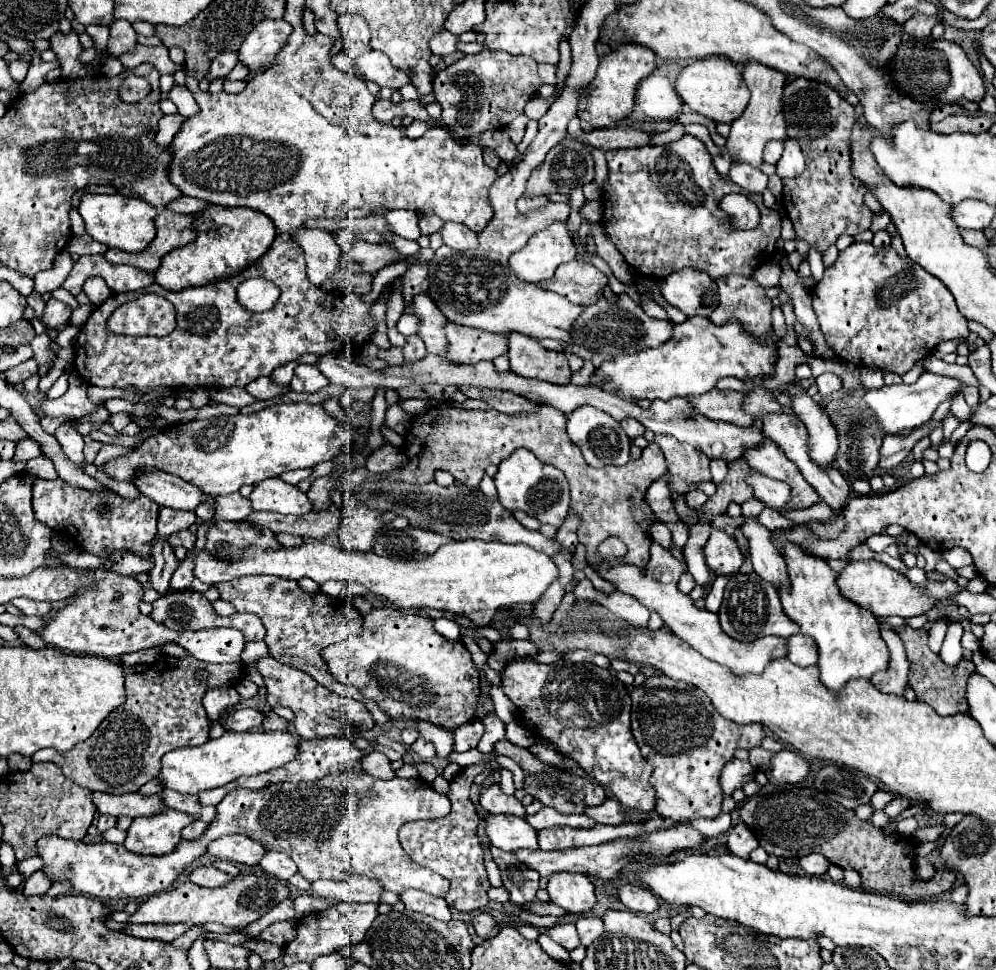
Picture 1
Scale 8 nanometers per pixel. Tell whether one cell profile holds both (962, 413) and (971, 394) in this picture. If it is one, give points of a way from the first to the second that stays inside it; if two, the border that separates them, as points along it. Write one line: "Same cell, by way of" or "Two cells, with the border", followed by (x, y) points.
Two cells, with the border (961, 391), (964, 394), (966, 403), (969, 405), (969, 407), (971, 407), (971, 417)

